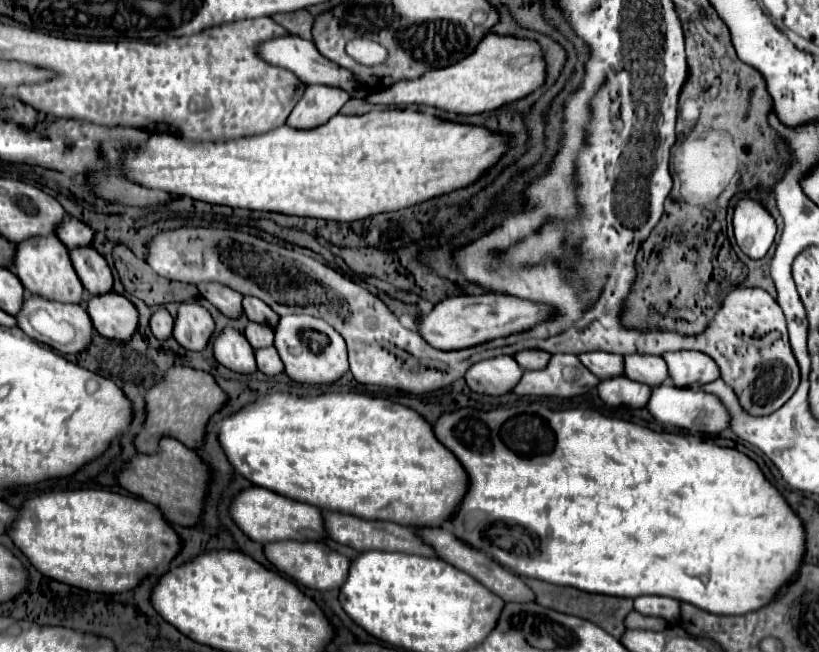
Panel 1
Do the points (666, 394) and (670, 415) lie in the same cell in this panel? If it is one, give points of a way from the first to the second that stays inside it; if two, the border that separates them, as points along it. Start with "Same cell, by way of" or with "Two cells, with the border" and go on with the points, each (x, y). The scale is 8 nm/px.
Same cell, by way of (669, 405)

